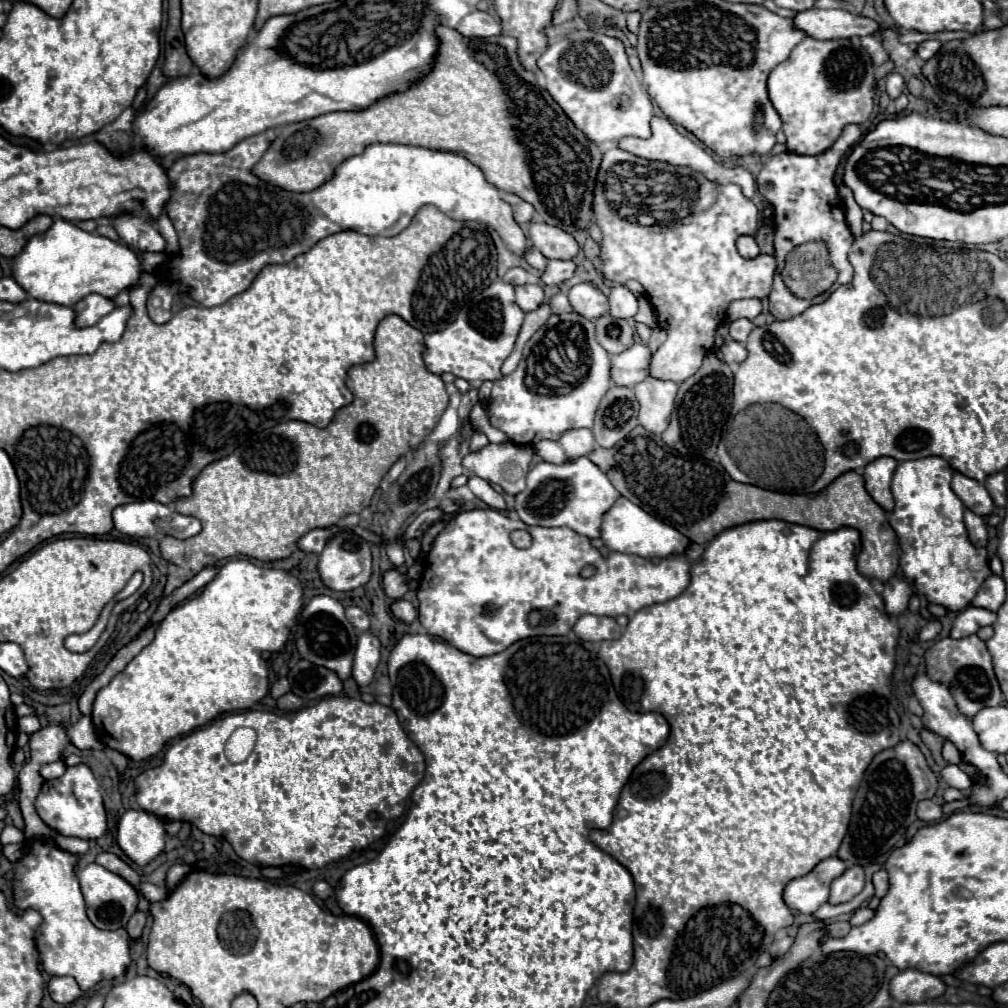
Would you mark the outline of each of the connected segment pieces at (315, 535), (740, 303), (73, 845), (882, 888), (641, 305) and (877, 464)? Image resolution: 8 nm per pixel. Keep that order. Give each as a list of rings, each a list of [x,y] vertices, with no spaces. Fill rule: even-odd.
[[[332,526],[332,528],[316,528],[316,530],[310,530],[308,534],[304,534],[298,540],[298,548],[304,550],[304,552],[320,554],[322,552],[322,546],[326,546],[326,538],[330,538],[330,534],[334,534],[334,530],[340,530],[340,528]]]
[[[750,298],[750,300],[734,300],[730,306],[728,306],[728,320],[738,320],[738,318],[756,318],[758,314],[762,312],[762,304],[758,298]]]
[[[56,836],[56,844],[62,846],[62,850],[70,850],[76,854],[86,854],[88,852],[88,842],[82,838],[70,838],[70,836]]]
[[[882,868],[882,870],[878,870],[876,874],[874,874],[874,878],[872,878],[873,885],[876,886],[876,896],[884,896],[886,894],[886,890],[888,890],[888,872]]]
[[[644,296],[638,298],[638,312],[636,312],[634,320],[636,320],[636,322],[644,322],[644,324],[648,324],[650,328],[656,328],[656,326],[658,326],[656,316],[654,316],[654,310],[652,310],[650,302],[648,302]]]
[[[876,458],[874,462],[870,462],[864,468],[866,490],[884,510],[894,508],[890,482],[892,482],[892,474],[894,474],[896,466],[898,466],[898,462],[894,458]]]

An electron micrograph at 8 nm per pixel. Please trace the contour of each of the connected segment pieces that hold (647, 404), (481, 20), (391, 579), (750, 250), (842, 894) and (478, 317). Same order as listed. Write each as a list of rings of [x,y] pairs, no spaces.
[[[644,378],[634,386],[636,400],[640,404],[638,424],[650,430],[652,434],[662,434],[670,422],[670,414],[674,410],[674,398],[678,392],[678,384],[660,378]]]
[[[474,10],[470,12],[468,16],[464,16],[456,30],[462,34],[462,36],[468,36],[468,38],[482,38],[482,36],[496,36],[500,34],[500,22],[496,18],[492,18],[488,12],[482,12],[482,10]]]
[[[388,570],[382,578],[382,584],[384,584],[384,592],[390,600],[400,600],[404,598],[404,594],[408,592],[408,586],[406,586],[406,576],[396,572],[396,570]]]
[[[740,236],[736,240],[736,248],[738,248],[740,256],[744,256],[744,258],[756,258],[760,254],[758,244],[756,244],[756,240],[752,236]]]
[[[860,866],[848,868],[840,878],[830,884],[830,904],[850,902],[864,888],[864,870]]]
[[[502,280],[484,288],[468,308],[460,308],[454,322],[444,330],[424,334],[424,364],[432,374],[450,372],[468,382],[484,382],[502,378],[500,366],[510,356],[518,338],[524,312],[514,302],[514,286]]]

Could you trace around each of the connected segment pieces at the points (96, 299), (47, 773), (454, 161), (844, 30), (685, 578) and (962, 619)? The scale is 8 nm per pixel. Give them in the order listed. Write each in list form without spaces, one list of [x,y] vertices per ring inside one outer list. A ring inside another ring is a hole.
[[[88,294],[74,306],[78,318],[78,326],[92,326],[96,324],[102,316],[106,316],[110,310],[114,310],[114,300],[106,298],[102,294]]]
[[[56,760],[56,762],[44,764],[44,766],[40,768],[40,776],[42,776],[44,780],[54,780],[54,778],[60,778],[64,772],[66,772],[66,764],[64,764],[64,760]]]
[[[266,130],[262,134],[244,138],[234,148],[222,154],[182,156],[166,170],[170,178],[170,200],[166,202],[164,210],[176,228],[180,252],[164,260],[164,264],[160,266],[160,274],[164,280],[178,282],[180,286],[188,288],[188,292],[180,292],[180,296],[190,296],[202,306],[220,306],[232,296],[244,292],[256,278],[258,270],[262,270],[262,266],[286,264],[298,254],[310,250],[310,246],[314,246],[322,238],[344,230],[356,230],[366,236],[400,234],[410,224],[418,208],[424,204],[436,206],[440,212],[454,220],[474,220],[494,228],[506,248],[520,258],[530,250],[522,228],[512,216],[512,208],[502,202],[500,192],[486,182],[478,166],[458,154],[402,144],[370,144],[364,148],[362,154],[346,158],[336,168],[334,176],[322,186],[312,192],[296,194],[270,186],[252,174],[252,166],[258,162],[258,158],[262,158],[274,138],[276,132]]]
[[[810,8],[810,10],[798,12],[794,16],[794,24],[800,30],[804,30],[808,36],[818,40],[868,36],[880,30],[880,24],[876,20],[852,14],[844,8],[832,8],[832,10]]]
[[[470,510],[470,512],[460,512],[456,514],[448,524],[446,528],[436,536],[434,540],[434,546],[432,550],[428,552],[428,556],[424,558],[424,572],[422,572],[422,580],[420,580],[420,588],[418,588],[418,620],[420,624],[428,630],[428,634],[432,636],[440,636],[442,640],[450,642],[452,646],[456,646],[458,650],[466,652],[466,654],[472,654],[472,656],[490,656],[490,654],[498,654],[502,650],[506,650],[506,646],[522,640],[522,638],[530,638],[530,636],[562,636],[562,634],[568,634],[572,630],[572,626],[576,624],[576,620],[584,614],[596,614],[596,616],[610,616],[610,618],[616,618],[620,614],[626,614],[626,616],[634,616],[638,610],[646,608],[646,606],[652,606],[654,602],[668,602],[670,598],[676,598],[678,594],[682,594],[682,590],[690,584],[690,564],[684,556],[670,556],[670,558],[662,558],[660,562],[652,562],[652,560],[646,560],[646,558],[634,558],[630,554],[610,554],[608,558],[602,558],[602,554],[590,544],[590,540],[586,536],[580,536],[576,534],[574,530],[570,528],[542,528],[542,526],[528,526],[524,524],[520,518],[516,516],[508,516],[508,514],[500,514],[498,510]],[[512,530],[528,530],[532,534],[532,546],[526,548],[526,550],[520,550],[516,548],[512,542],[510,542],[510,532]],[[590,564],[596,568],[596,574],[590,576],[590,578],[582,578],[582,568]]]
[[[966,606],[966,610],[962,610],[956,620],[952,622],[952,630],[950,636],[952,638],[966,638],[970,634],[976,634],[982,626],[990,626],[994,624],[996,614],[986,610],[986,608],[976,608],[976,606]]]

